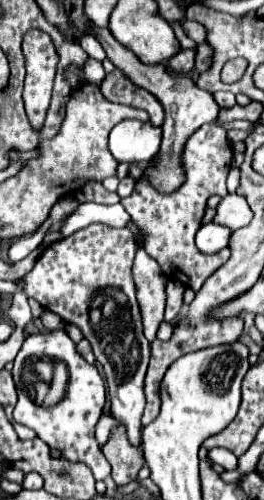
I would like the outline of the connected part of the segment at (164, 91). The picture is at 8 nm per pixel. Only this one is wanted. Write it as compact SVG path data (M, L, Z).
M95 27L93 31L89 31L91 35L97 37L97 41L103 45L109 61L121 69L135 85L147 89L151 95L157 97L157 101L163 105L165 111L165 119L163 119L163 141L161 141L161 149L159 153L151 159L149 167L143 171L143 177L159 191L159 193L173 193L173 189L179 189L185 181L185 165L183 165L183 147L189 135L193 135L201 125L205 123L213 123L219 111L219 105L215 103L213 95L199 89L189 77L185 75L175 75L169 73L167 69L163 69L163 65L143 65L129 49L125 49L121 43L117 43L113 39L113 35L109 33L109 29L99 29Z

